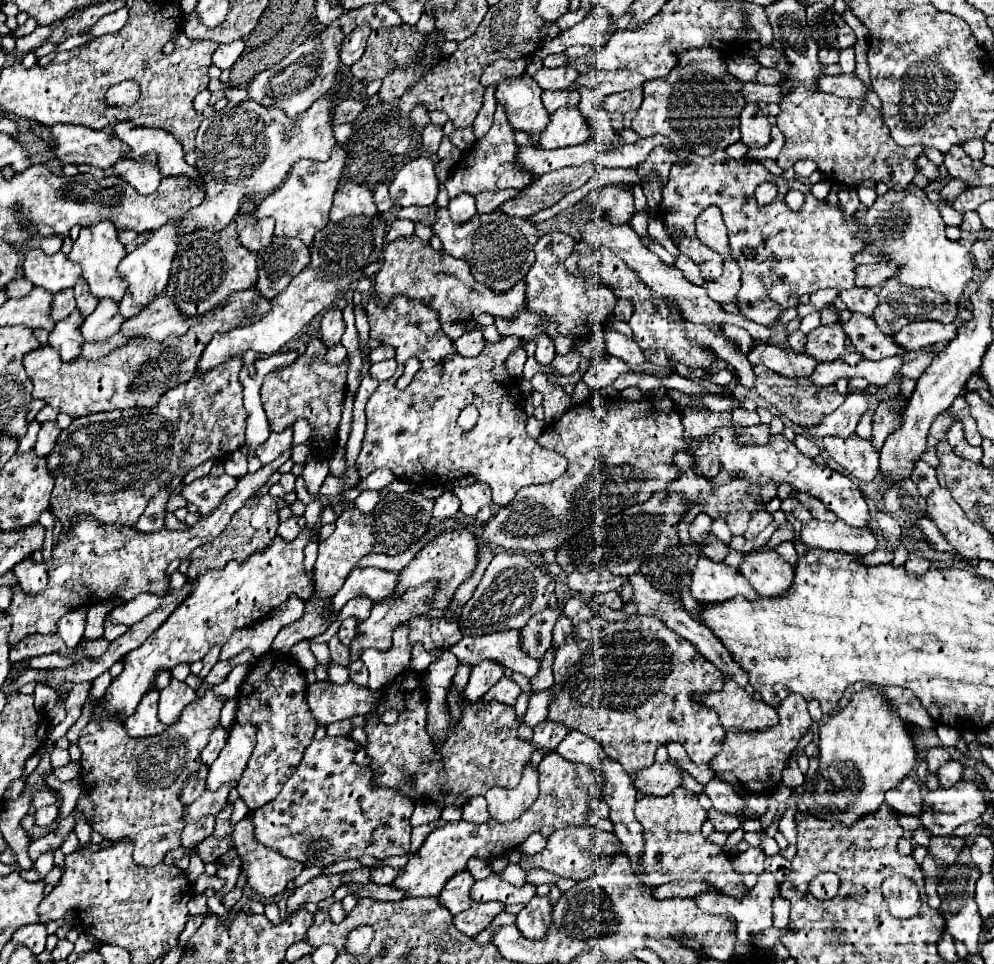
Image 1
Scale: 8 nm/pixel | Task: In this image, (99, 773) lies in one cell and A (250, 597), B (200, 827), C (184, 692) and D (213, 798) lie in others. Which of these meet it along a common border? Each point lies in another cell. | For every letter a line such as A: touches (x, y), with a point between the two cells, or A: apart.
A: touches (111, 711)
B: touches (180, 835)
C: touches (181, 711)
D: touches (184, 813)

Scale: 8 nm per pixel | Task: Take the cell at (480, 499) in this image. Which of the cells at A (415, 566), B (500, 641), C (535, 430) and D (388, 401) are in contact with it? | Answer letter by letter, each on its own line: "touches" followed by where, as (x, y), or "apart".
A: apart
B: apart
C: apart
D: touches (489, 487)

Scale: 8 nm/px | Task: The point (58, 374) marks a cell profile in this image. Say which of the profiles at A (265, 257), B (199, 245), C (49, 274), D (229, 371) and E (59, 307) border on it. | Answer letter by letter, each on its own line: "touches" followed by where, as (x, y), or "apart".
A: touches (262, 294)
B: touches (221, 303)
C: apart
D: touches (137, 407)
E: apart

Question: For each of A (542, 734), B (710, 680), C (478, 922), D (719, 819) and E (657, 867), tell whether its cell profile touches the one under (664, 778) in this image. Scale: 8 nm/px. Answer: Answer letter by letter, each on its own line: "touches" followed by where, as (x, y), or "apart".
A: apart
B: touches (643, 768)
C: apart
D: apart
E: touches (663, 795)

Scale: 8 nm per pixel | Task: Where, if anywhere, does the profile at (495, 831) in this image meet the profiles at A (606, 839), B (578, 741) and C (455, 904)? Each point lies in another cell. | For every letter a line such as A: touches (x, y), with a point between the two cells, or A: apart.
A: touches (564, 826)
B: touches (571, 760)
C: touches (449, 879)

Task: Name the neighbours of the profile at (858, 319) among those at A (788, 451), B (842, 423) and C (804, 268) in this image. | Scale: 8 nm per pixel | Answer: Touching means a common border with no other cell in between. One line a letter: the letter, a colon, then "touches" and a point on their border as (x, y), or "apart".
A: apart
B: apart
C: apart

